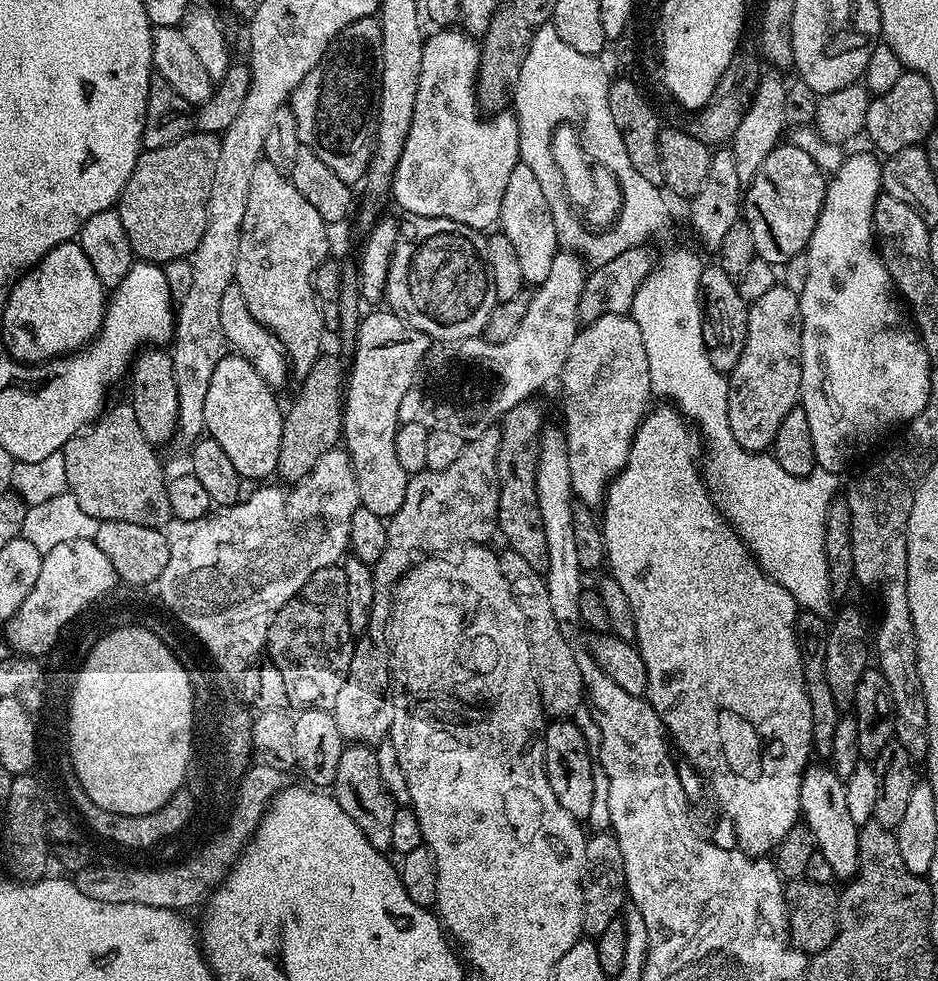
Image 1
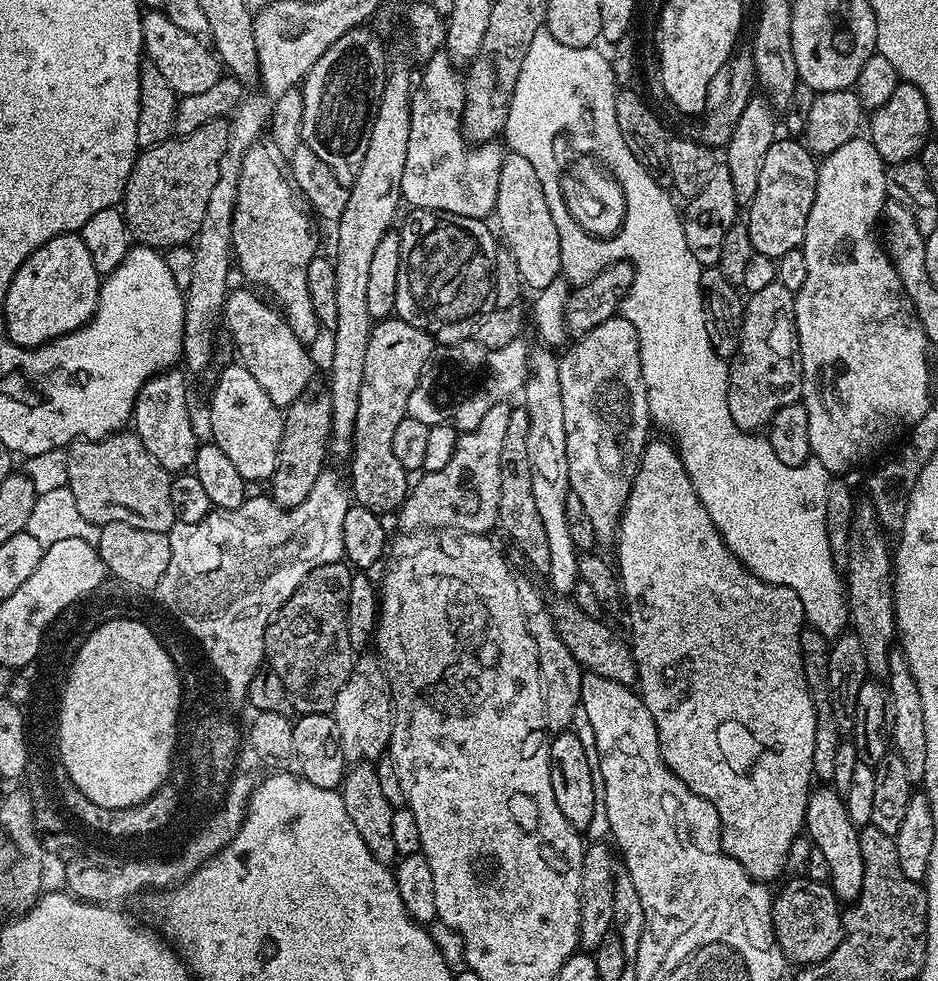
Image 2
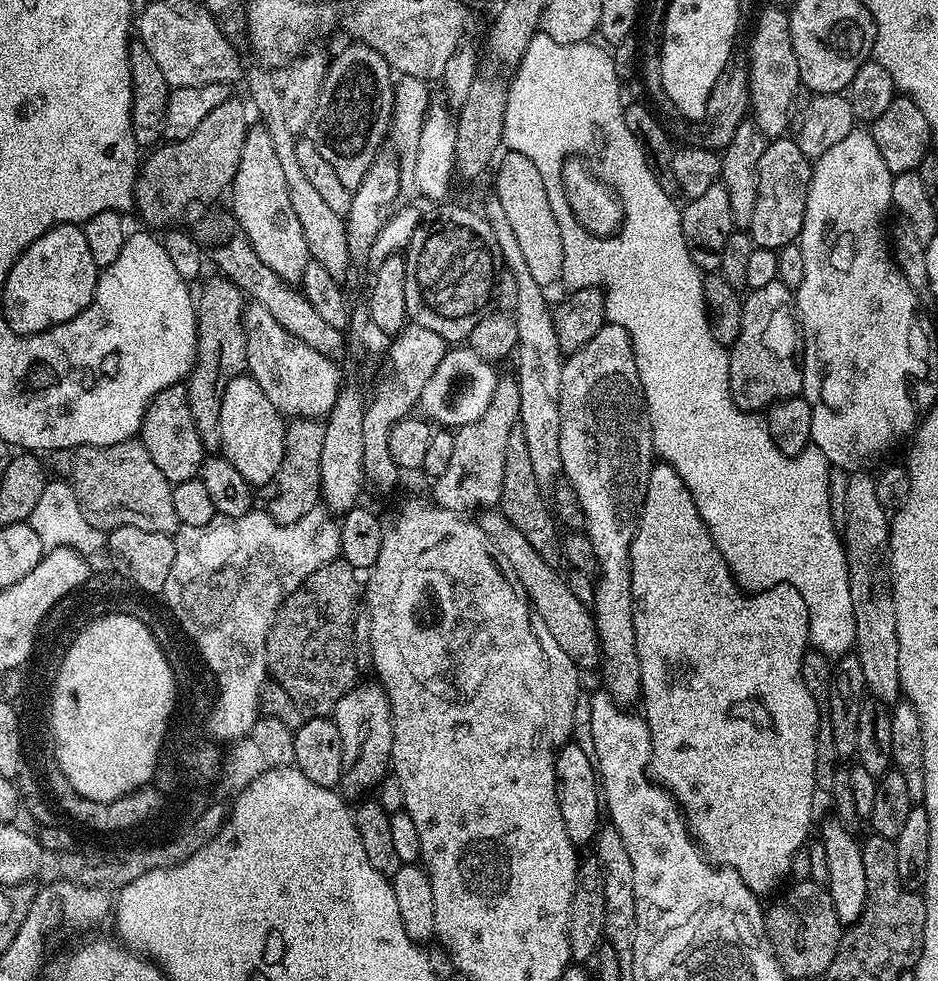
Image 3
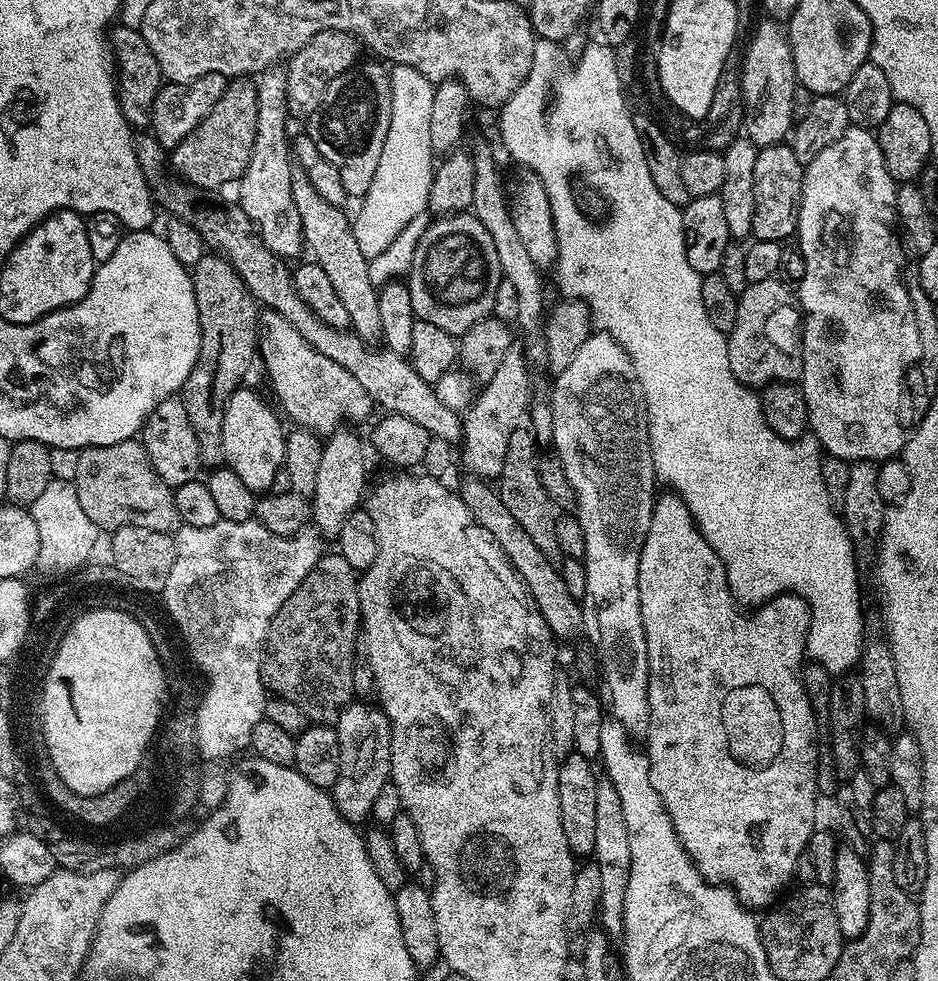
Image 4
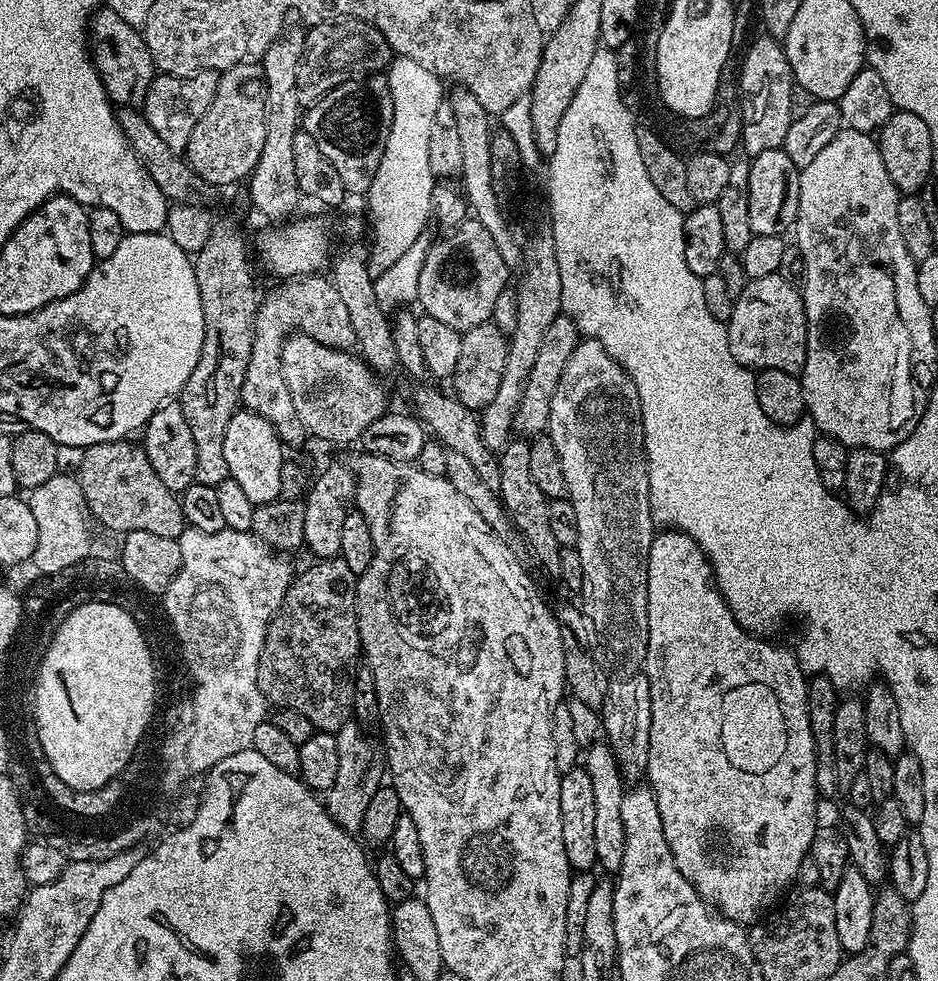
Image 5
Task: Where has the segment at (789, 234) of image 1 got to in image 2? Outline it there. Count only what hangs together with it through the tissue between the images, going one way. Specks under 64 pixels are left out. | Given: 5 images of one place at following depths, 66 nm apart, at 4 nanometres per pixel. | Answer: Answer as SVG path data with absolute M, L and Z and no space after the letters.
M778 138L770 150L766 150L762 170L758 170L758 190L754 190L754 198L746 208L750 242L758 256L779 258L801 247L806 234L806 218L810 218L810 206L814 206L817 157L799 139L788 139L792 140Z

